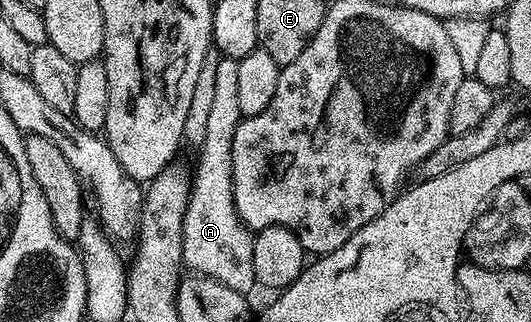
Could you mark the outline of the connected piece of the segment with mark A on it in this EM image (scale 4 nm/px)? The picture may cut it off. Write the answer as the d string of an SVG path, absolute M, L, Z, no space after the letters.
M221 57L218 61L218 65L216 66L218 69L218 73L216 74L216 83L215 83L215 92L214 92L214 101L212 102L210 118L208 118L208 124L206 125L206 137L204 138L203 142L199 144L198 151L200 151L200 164L196 167L196 175L194 171L194 176L191 178L192 180L192 195L188 199L188 208L186 209L186 217L184 218L184 224L182 225L182 253L184 254L184 267L191 269L193 272L202 274L202 275L209 275L210 277L214 277L218 281L222 281L222 285L230 285L230 289L234 289L235 291L243 291L245 293L251 292L251 287L255 288L257 286L256 278L254 277L254 245L252 244L254 235L253 232L249 231L247 227L245 227L244 223L238 217L238 209L234 205L234 189L232 188L232 146L234 145L234 129L238 129L242 122L242 116L240 110L238 109L238 65L236 64L235 59L229 59L227 57Z

